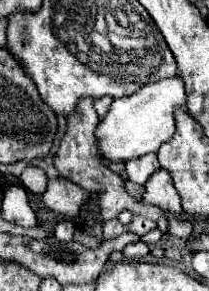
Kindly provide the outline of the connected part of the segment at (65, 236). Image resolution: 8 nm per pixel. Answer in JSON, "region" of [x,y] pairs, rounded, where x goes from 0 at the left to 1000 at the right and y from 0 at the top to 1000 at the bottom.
{"region":[[[301,756],[263,777],[263,818],[282,832],[330,832],[349,825],[349,797],[359,797],[359,770],[340,756]]]}

